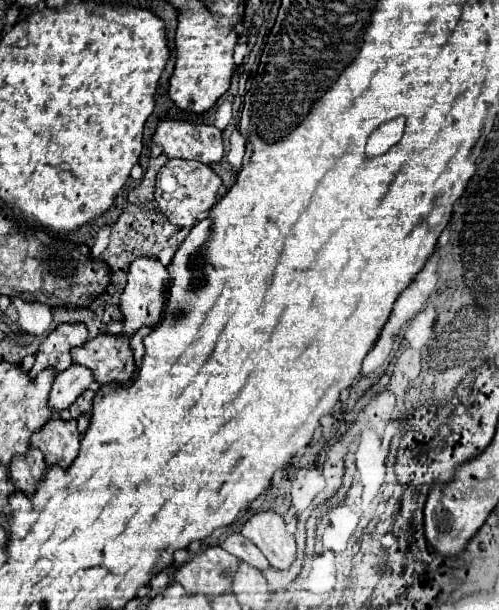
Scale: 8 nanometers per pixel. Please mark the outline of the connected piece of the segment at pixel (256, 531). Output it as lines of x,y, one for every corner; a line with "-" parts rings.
257,512
257,514
253,514
253,516
243,524
241,534
243,534
245,538
249,538
249,540
265,554
265,558
269,560
269,564
271,564
273,568
277,568
277,570
287,570
287,568
295,562
295,554
297,554
297,552
295,552
295,538
293,538
293,534
287,532
285,522
283,522
283,518
281,518
279,514
275,514
275,512

